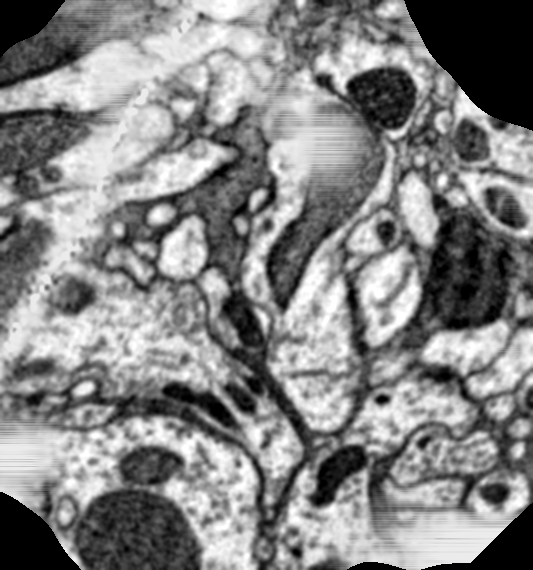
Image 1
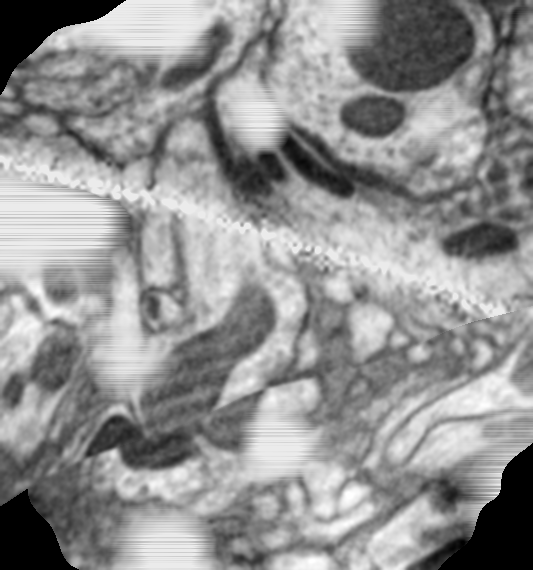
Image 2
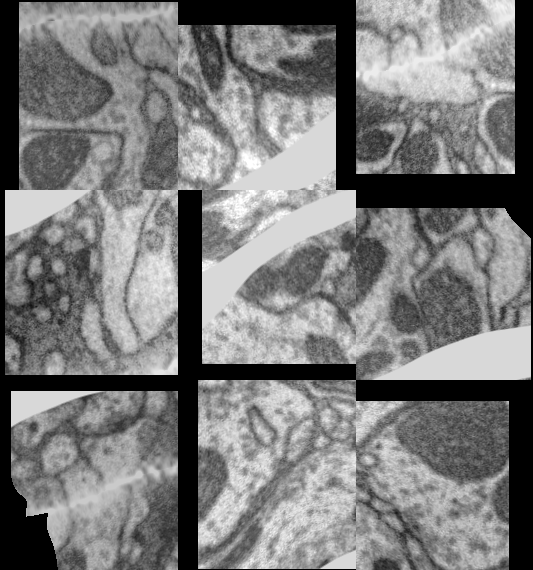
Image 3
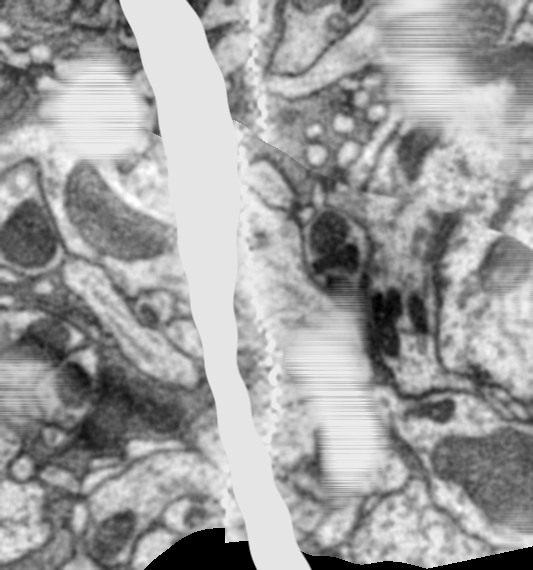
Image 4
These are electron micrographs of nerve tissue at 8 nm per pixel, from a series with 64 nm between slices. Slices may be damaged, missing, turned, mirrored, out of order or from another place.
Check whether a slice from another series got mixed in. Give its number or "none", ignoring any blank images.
none

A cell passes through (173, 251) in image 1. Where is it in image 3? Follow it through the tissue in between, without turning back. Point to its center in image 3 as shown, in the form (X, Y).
(10, 284)

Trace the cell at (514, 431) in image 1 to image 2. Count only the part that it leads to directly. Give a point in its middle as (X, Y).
(8, 108)

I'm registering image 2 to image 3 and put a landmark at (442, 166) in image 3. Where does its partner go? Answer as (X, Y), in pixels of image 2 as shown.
(54, 396)

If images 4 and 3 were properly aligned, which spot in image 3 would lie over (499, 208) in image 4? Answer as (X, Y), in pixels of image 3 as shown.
(280, 484)

